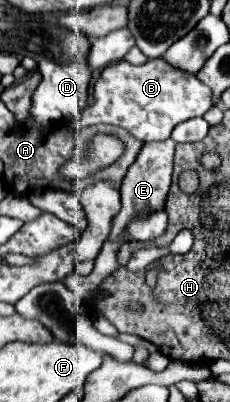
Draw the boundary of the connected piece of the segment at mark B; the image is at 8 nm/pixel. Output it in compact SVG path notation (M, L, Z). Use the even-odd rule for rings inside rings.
M152 58L142 66L132 66L126 60L110 64L94 86L94 104L90 104L78 118L82 126L116 124L132 132L142 142L166 140L172 128L184 120L204 116L212 108L212 92L198 82L196 76L172 70L160 58Z

